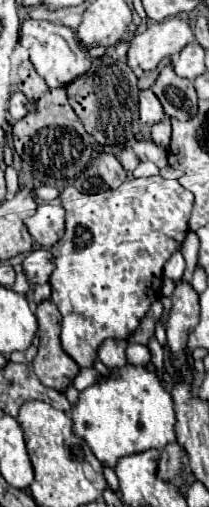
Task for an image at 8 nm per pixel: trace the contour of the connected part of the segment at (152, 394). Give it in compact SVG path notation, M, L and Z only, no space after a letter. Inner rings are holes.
M129 364L113 370L113 374L105 382L83 390L71 414L73 432L85 438L97 460L109 466L115 466L121 456L149 448L163 450L163 446L175 442L173 400L159 376L151 368L135 368Z

